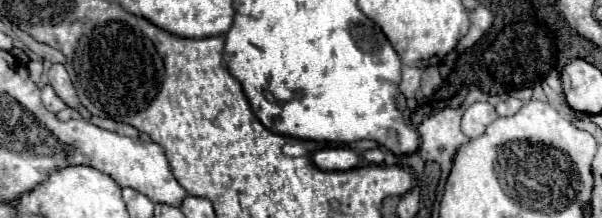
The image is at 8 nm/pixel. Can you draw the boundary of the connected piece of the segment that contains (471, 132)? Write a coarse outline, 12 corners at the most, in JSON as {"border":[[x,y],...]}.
{"border":[[489,102],[465,110],[461,130],[467,138],[485,132],[497,112]]}

